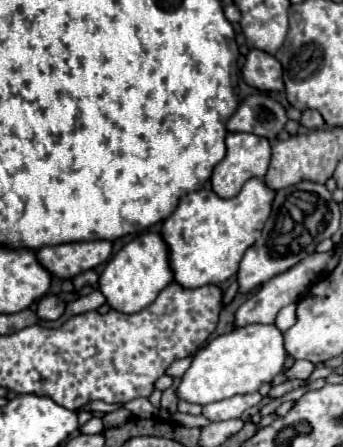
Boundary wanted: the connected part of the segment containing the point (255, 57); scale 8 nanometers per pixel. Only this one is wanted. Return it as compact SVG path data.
M252 49L246 55L242 77L250 87L260 91L282 91L282 65L270 53L260 53L260 49Z

